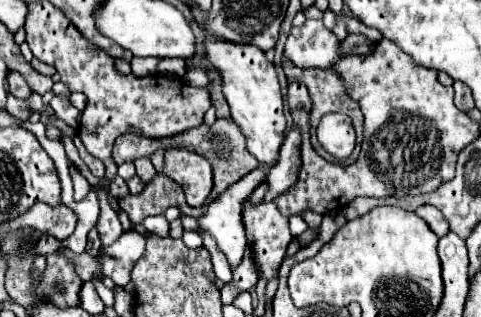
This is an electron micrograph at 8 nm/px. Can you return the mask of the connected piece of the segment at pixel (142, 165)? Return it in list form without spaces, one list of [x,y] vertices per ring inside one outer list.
[[[146,156],[140,160],[134,160],[134,166],[136,167],[136,175],[145,183],[150,182],[156,174],[150,158],[146,158]]]

